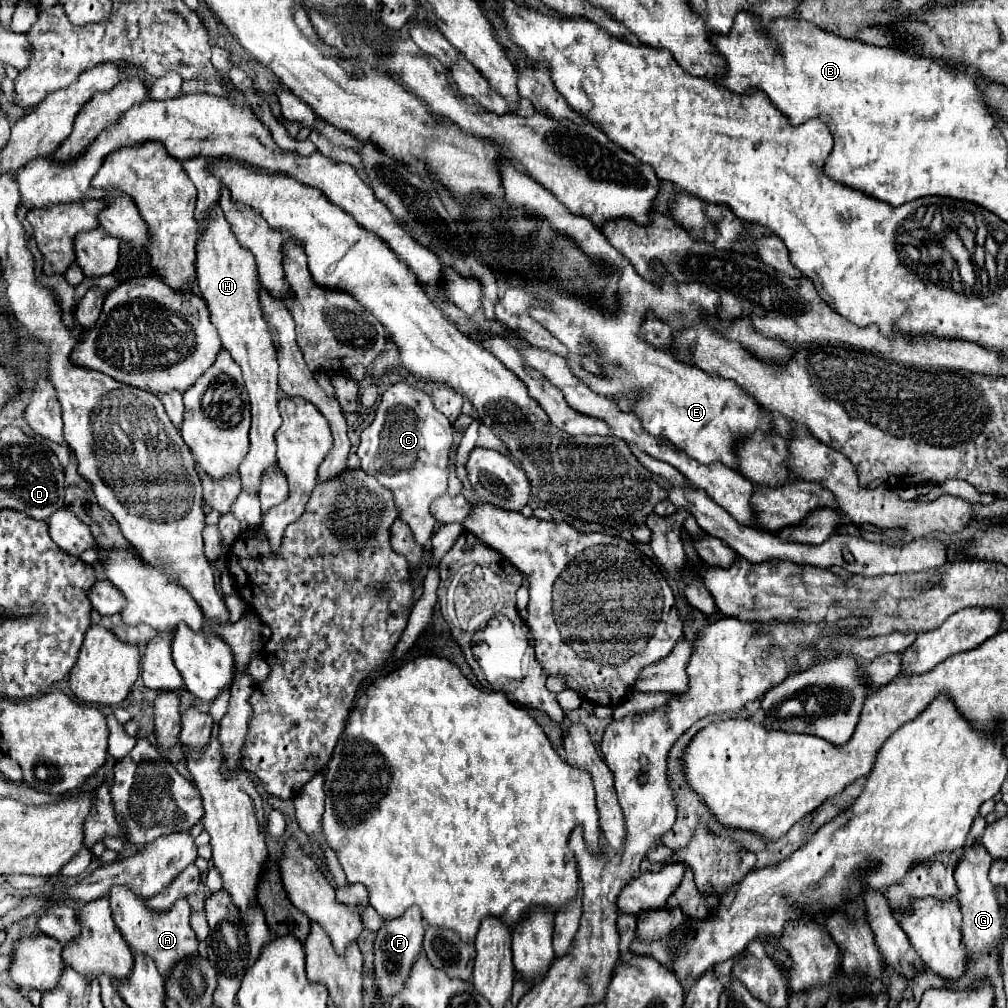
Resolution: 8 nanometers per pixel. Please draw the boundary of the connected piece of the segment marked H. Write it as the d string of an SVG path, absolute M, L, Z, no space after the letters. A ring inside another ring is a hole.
M223 215L213 219L213 227L205 231L205 243L197 243L197 287L211 311L211 323L219 331L223 349L229 351L233 361L243 369L243 381L251 399L251 449L241 463L239 479L243 491L259 495L263 475L269 467L277 465L275 459L275 433L281 425L277 409L277 347L273 343L271 323L261 307L259 275L253 255L245 251L233 235Z

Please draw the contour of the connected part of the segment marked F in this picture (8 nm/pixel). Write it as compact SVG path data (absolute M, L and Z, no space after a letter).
M409 907L409 911L405 911L401 919L385 921L385 925L377 931L375 947L373 947L375 953L373 971L375 971L375 985L385 1003L389 1003L393 995L397 995L405 987L413 963L423 951L423 935L425 935L425 925L421 919L421 911L417 911L417 907Z

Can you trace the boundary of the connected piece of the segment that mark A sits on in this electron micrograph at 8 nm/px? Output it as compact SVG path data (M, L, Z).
M113 887L113 891L109 893L109 901L113 909L113 921L123 933L131 951L151 957L163 977L171 975L173 967L183 959L197 955L199 939L191 927L191 907L185 899L177 901L173 911L165 915L151 915L151 911L145 907L145 901L127 887Z

